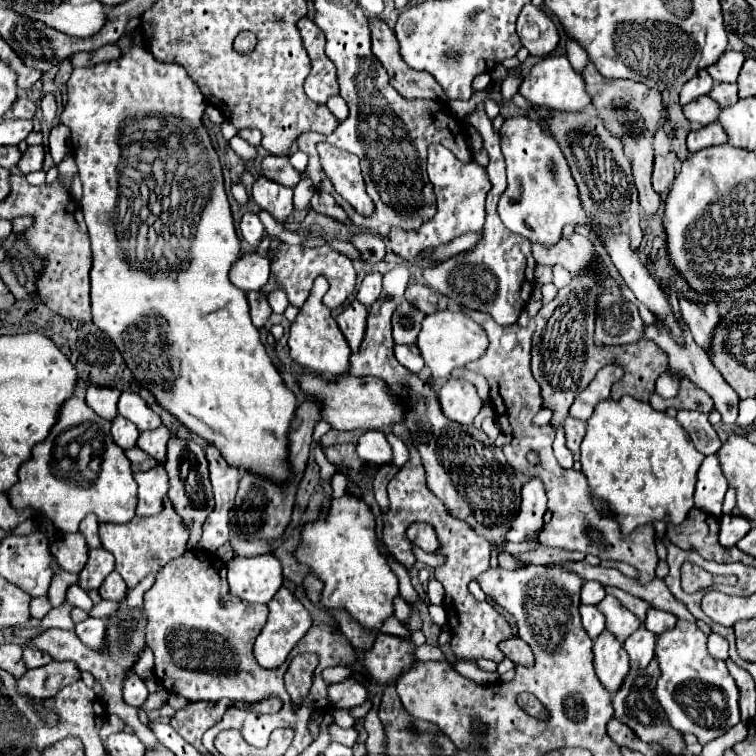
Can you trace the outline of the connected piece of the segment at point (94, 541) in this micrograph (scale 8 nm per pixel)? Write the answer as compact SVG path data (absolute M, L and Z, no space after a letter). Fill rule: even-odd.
M85 517L85 519L81 521L81 529L79 529L79 531L85 535L87 545L89 545L91 549L101 547L101 541L99 541L99 527L97 527L97 517Z

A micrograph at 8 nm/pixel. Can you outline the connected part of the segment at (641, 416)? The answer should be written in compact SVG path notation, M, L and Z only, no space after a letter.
M629 395L621 397L619 401L607 399L599 403L595 407L595 413L587 421L587 433L581 443L583 475L587 477L593 495L607 501L623 533L631 533L637 525L653 521L679 525L693 507L693 491L701 461L703 455L695 449L695 445L687 437L687 431L675 417L669 417L663 411L655 411L649 403L637 401Z

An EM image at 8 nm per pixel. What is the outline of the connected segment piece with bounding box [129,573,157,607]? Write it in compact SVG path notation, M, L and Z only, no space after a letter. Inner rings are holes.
M149 573L135 589L129 591L129 607L141 607L143 605L143 593L147 589L151 589L151 585L155 583L155 577L157 577L157 573Z

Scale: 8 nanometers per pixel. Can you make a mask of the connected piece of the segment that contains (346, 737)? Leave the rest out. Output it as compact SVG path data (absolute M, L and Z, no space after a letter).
M331 725L331 737L333 737L333 741L341 741L343 745L353 745L353 739L357 739L357 729L355 727L351 727L351 729L341 729L341 735L337 733L337 727L339 725Z

